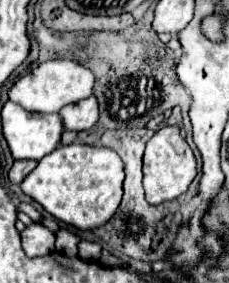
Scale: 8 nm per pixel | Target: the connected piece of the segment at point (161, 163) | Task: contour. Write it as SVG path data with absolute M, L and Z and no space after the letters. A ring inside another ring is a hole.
M166 125L160 131L154 133L154 137L146 143L144 153L144 191L146 201L152 205L172 201L186 193L188 185L196 177L196 159L186 143L186 139L180 135L180 129L174 125Z

